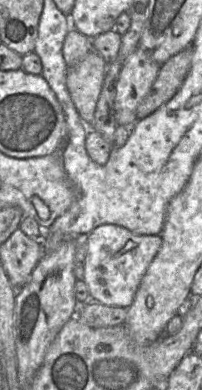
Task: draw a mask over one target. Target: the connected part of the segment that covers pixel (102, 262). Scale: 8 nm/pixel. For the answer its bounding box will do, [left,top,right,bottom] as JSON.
[84,224,162,307]

